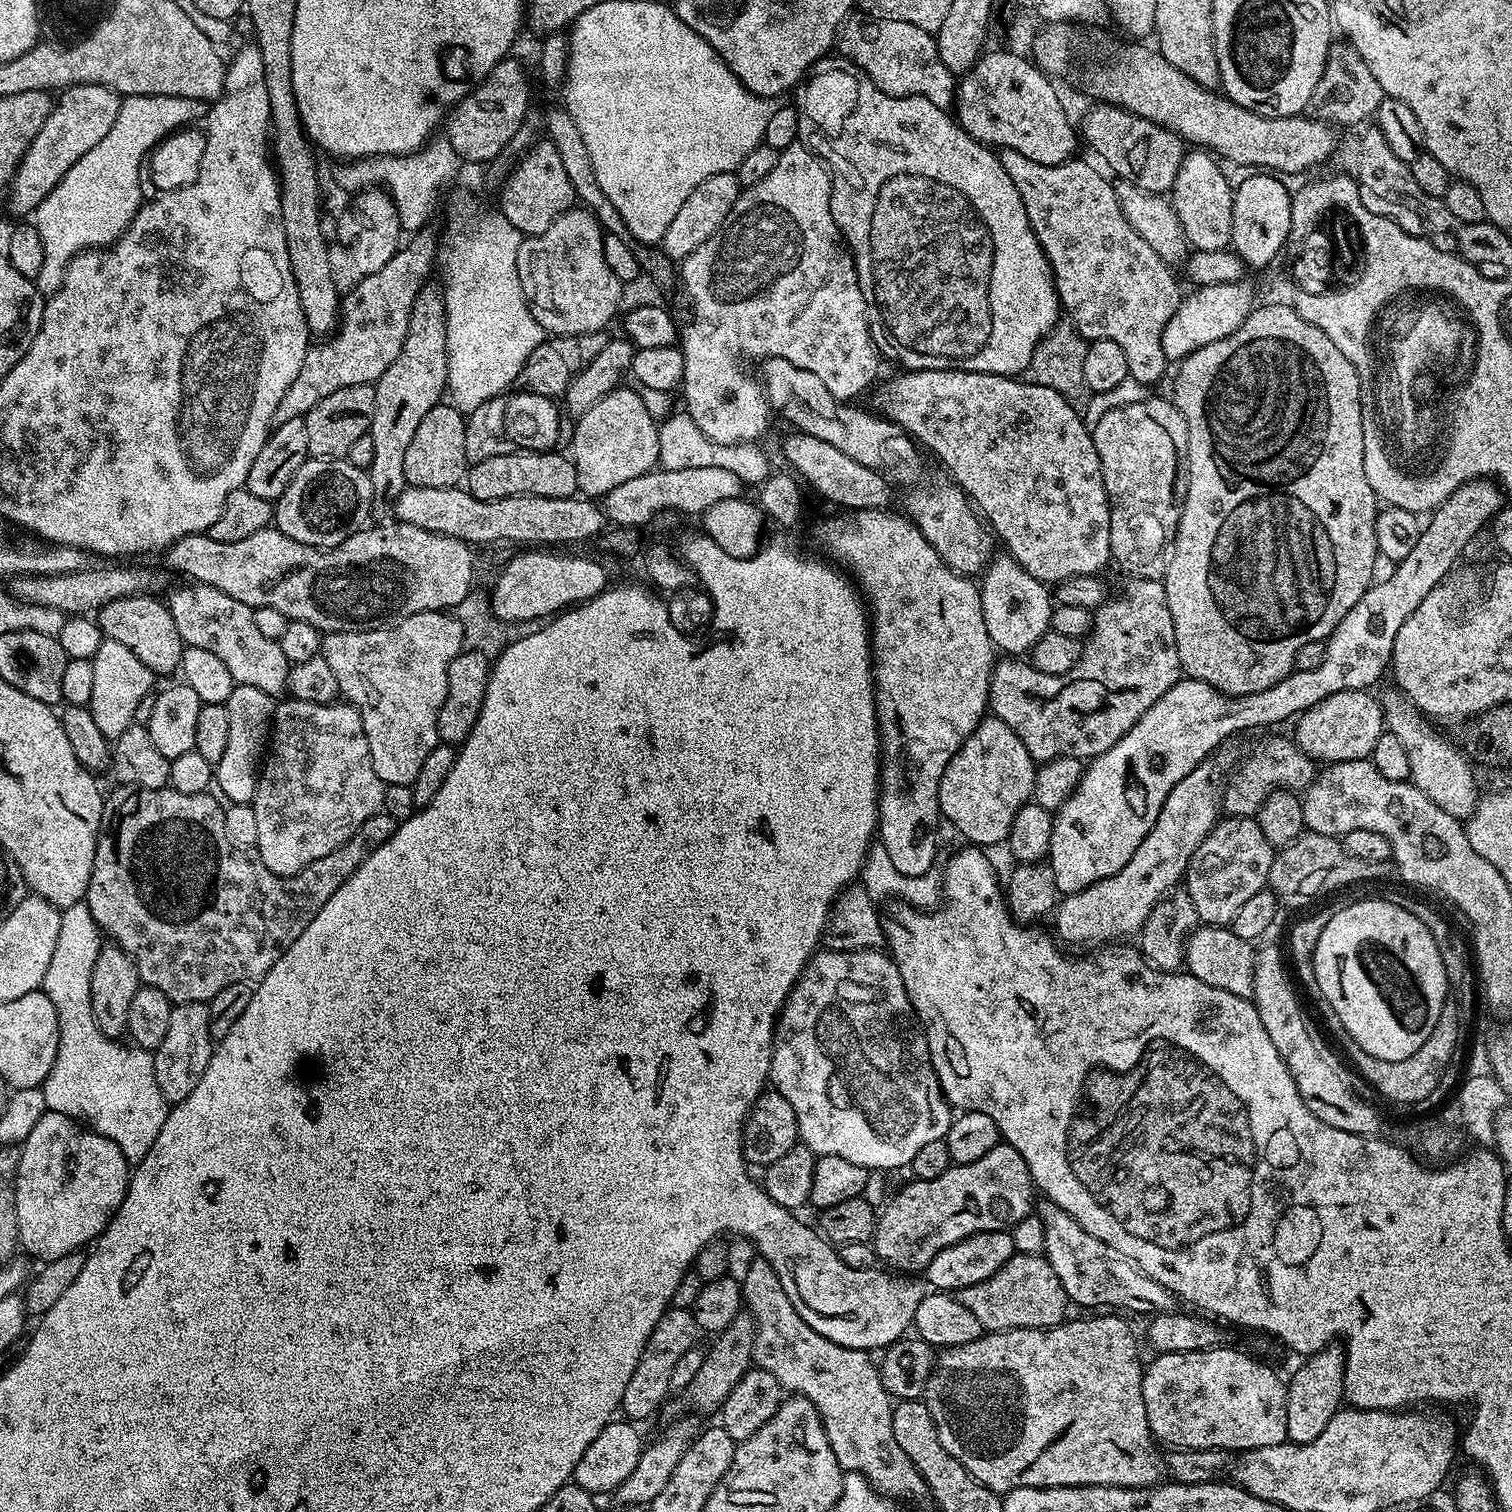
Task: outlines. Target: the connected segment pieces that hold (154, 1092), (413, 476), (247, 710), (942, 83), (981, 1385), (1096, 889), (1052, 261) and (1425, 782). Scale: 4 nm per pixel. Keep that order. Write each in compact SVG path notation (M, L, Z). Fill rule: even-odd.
M79 900L74 902L74 906L61 911L58 922L58 943L54 945L54 954L50 957L50 966L46 966L42 985L42 990L48 995L50 1002L54 1002L54 1010L58 1010L58 1054L54 1058L54 1066L50 1066L50 1074L44 1079L42 1089L46 1098L47 1111L71 1116L73 1120L80 1121L81 1124L91 1128L93 1132L110 1138L110 1142L114 1142L114 1146L118 1146L118 1150L122 1150L122 1154L127 1158L129 1165L135 1166L142 1162L142 1158L146 1158L146 1154L150 1154L150 1146L154 1146L154 1141L157 1140L158 1133L162 1130L162 1122L166 1122L170 1105L167 1098L162 1094L162 1090L158 1090L158 1078L154 1078L153 1053L147 1048L129 1046L127 1043L124 1045L124 1042L120 1040L111 1040L106 1034L102 1034L102 1030L98 1030L98 1022L94 1018L92 1003L90 1002L90 976L94 974L94 962L98 962L101 947L102 933L98 924L94 922L94 914L90 914L88 903Z
M448 402L435 404L418 422L418 430L414 430L414 438L410 438L410 446L406 446L406 462L402 465L405 485L438 486L439 488L457 487L465 479L470 463L466 458L466 434L468 425L461 409Z
M254 686L233 687L228 699L230 731L222 762L214 766L214 780L225 794L226 801L233 804L251 804L256 793L258 773L266 756L266 745L272 731L272 715L276 712L277 701Z
M849 18L844 21L835 42L840 48L839 55L845 60L857 64L868 77L876 83L886 94L891 96L921 96L934 106L945 110L951 109L954 104L954 93L958 83L957 77L942 64L936 49L936 37L926 30L918 30L918 26L910 26L910 22L890 20L887 18L864 18L868 20L855 20Z
M1123 1315L1089 1316L1089 1320L1069 1319L1053 1328L981 1334L974 1342L945 1348L935 1357L932 1377L924 1387L924 1405L934 1418L942 1446L991 1492L1082 1486L1151 1488L1161 1483L1166 1469L1148 1425L1146 1402L1142 1402L1145 1365L1142 1360L1140 1364L1136 1336ZM1088 1408L1118 1410L1118 1446L1132 1456L1130 1462L1118 1462L1114 1468L1118 1476L1016 1476L1070 1418Z
M1216 758L1203 760L1166 798L1150 834L1142 838L1142 846L1134 850L1134 858L1110 878L1094 882L1081 892L1069 892L1054 909L1057 932L1070 944L1085 944L1092 950L1098 945L1120 942L1123 936L1135 937L1146 922L1150 910L1165 899L1176 884L1188 875L1190 858L1202 838L1222 816L1222 789L1224 768ZM1096 944L1096 945L1095 945Z
M1007 150L1001 151L999 158L1006 174L1010 174L1010 182L1018 186L1018 194L1026 206L1026 218L1046 254L1048 265L1052 267L1060 307L1072 327L1089 342L1118 342L1118 346L1122 346L1122 354L1126 354L1129 377L1140 384L1158 383L1164 376L1164 367L1170 364L1162 350L1162 330L1166 330L1166 324L1174 318L1182 291L1172 273L1175 271L1166 261L1158 258L1154 249L1144 239L1138 238L1138 230L1126 222L1122 206L1118 206L1116 184L1081 158L1065 160L1063 164L1039 164Z
M1389 686L1384 696L1379 697L1381 708L1384 710L1384 726L1394 738L1399 738L1406 749L1410 761L1410 774L1408 780L1434 806L1442 806L1446 814L1454 819L1464 822L1476 809L1478 791L1476 792L1476 776L1472 773L1473 761L1464 755L1459 747L1456 748L1450 741L1435 732L1435 725L1426 719L1424 714L1395 686Z

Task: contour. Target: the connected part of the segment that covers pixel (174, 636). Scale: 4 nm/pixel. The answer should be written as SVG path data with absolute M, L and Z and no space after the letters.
M155 595L114 598L114 602L104 604L97 611L96 621L107 639L130 646L153 675L174 674L179 669L186 645L178 634L178 628L167 605Z

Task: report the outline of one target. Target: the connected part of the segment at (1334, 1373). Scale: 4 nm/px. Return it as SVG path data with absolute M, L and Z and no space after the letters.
M1339 1343L1327 1344L1313 1356L1307 1357L1304 1364L1287 1381L1288 1405L1286 1406L1286 1430L1288 1440L1294 1444L1314 1442L1322 1430L1326 1430L1330 1418L1339 1412L1344 1399L1344 1361L1346 1353Z

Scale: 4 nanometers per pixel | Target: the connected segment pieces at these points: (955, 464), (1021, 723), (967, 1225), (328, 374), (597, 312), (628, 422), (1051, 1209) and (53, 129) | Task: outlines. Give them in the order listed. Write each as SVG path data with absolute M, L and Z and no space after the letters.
M922 368L919 370L904 370L901 373L901 376L886 381L884 385L881 383L875 389L875 392L877 391L875 411L885 419L897 424L908 436L923 445L925 449L928 447L944 463L945 470L952 475L949 477L970 497L971 503L982 513L983 519L990 525L995 539L999 543L1001 540L1008 547L1005 548L1007 555L1014 557L1031 576L1044 581L1049 586L1055 586L1066 578L1094 576L1103 573L1103 568L1110 564L1112 560L1108 491L1104 485L1098 450L1092 441L1089 425L1086 426L1080 421L1081 413L1072 407L1069 400L1062 398L1062 394L1058 394L1058 390L1054 390L1050 386L1029 384L1023 378L995 376L993 372L963 372L957 368L951 368L950 370Z
M1137 578L1127 582L1129 584L1121 596L1113 595L1095 609L1092 630L1084 640L1084 653L1074 670L1066 670L1066 674L1042 674L1020 658L1000 658L992 665L988 691L991 715L1006 722L1006 726L1022 738L1022 746L1026 746L1033 760L1043 762L1073 756L1088 762L1094 756L1101 756L1118 742L1118 738L1129 732L1134 722L1138 722L1138 718L1142 718L1142 714L1146 714L1166 690L1182 679L1178 642L1174 638L1174 618L1170 618L1163 583Z
M1003 1142L996 1144L994 1150L982 1154L982 1158L978 1158L978 1162L953 1164L952 1167L946 1170L946 1174L942 1174L939 1178L930 1178L929 1180L917 1180L912 1178L909 1179L909 1181L909 1184L902 1185L901 1188L893 1194L892 1201L885 1206L884 1212L882 1208L876 1222L876 1234L874 1237L877 1261L883 1262L889 1269L895 1270L900 1274L923 1273L925 1266L930 1262L930 1258L934 1258L934 1254L938 1254L938 1250L946 1250L946 1246L954 1246L954 1242L962 1242L962 1238L970 1238L970 1234L989 1232L990 1230L1010 1230L1015 1224L1022 1222L1022 1218L1033 1215L1034 1212L1034 1204L1032 1208L1034 1181L1030 1174L1030 1170L1026 1166L1026 1158L1022 1158L1022 1154L1018 1154L1018 1150L1014 1150L1014 1146L1010 1146Z
M421 230L411 237L412 240L403 245L398 252L390 258L390 262L377 273L361 275L357 284L353 286L352 292L343 293L338 323L334 331L321 344L313 343L308 349L306 358L302 362L302 370L298 370L298 378L290 382L290 390L282 394L282 402L278 402L278 410L274 410L273 425L282 422L290 422L295 416L305 416L322 398L334 394L334 390L342 390L346 386L358 386L359 384L375 385L381 374L398 358L402 350L402 342L406 342L406 330L410 322L410 310L418 290L433 275L434 261L438 256L438 236L428 230Z
M580 206L563 212L537 236L521 239L518 278L534 318L554 336L602 332L620 308L622 285L606 266L602 242L606 233L595 216Z
M618 386L608 392L575 421L572 434L570 458L575 466L578 479L577 491L586 498L599 499L615 486L636 478L639 474L651 471L659 463L659 444L657 421L648 413L639 391Z
M1049 1202L1041 1205L1038 1214L1042 1218L1042 1226L1046 1226L1046 1246L1042 1255L1050 1262L1054 1274L1058 1274L1058 1282L1062 1282L1073 1305L1092 1308L1088 1310L1123 1310L1125 1313L1177 1311L1177 1297L1154 1282L1154 1278L1147 1276L1133 1260L1126 1259L1114 1250L1114 1246L1106 1246L1106 1242L1094 1238L1094 1234L1082 1230L1082 1226L1078 1226L1078 1222L1074 1222L1074 1218L1058 1205Z
M73 84L71 88L63 89L55 97L46 122L42 122L42 130L38 130L34 142L30 142L20 159L20 165L16 167L6 201L7 207L12 207L16 212L35 213L37 206L63 178L66 170L70 170L70 166L74 166L82 154L106 138L110 126L114 126L114 118L118 118L120 101L121 97L114 90L97 84Z

